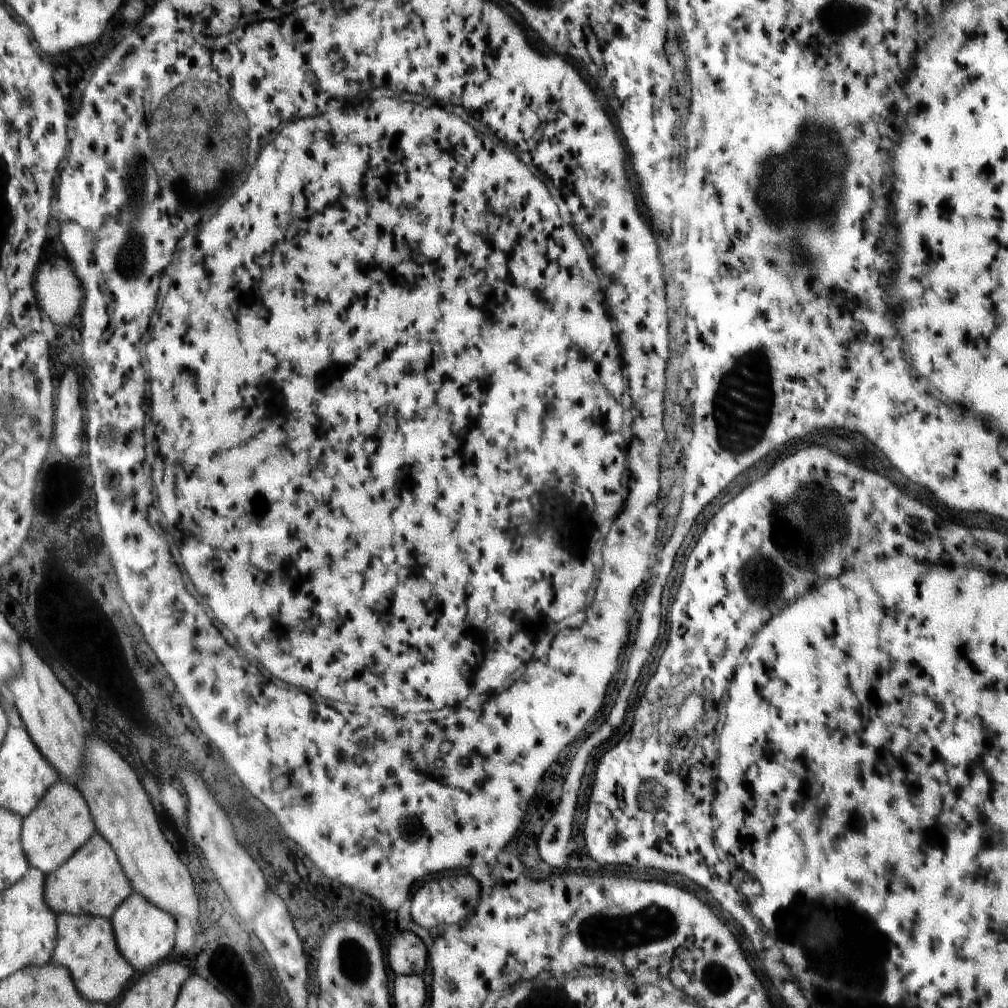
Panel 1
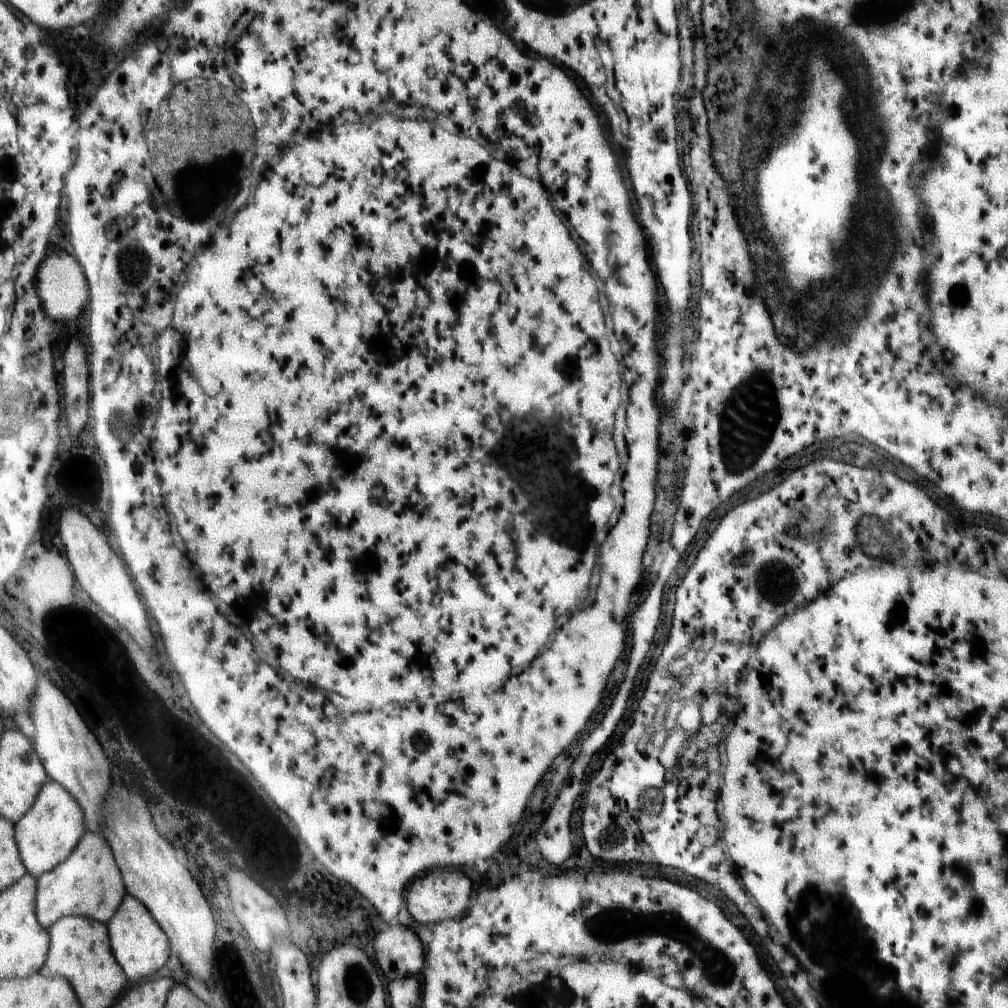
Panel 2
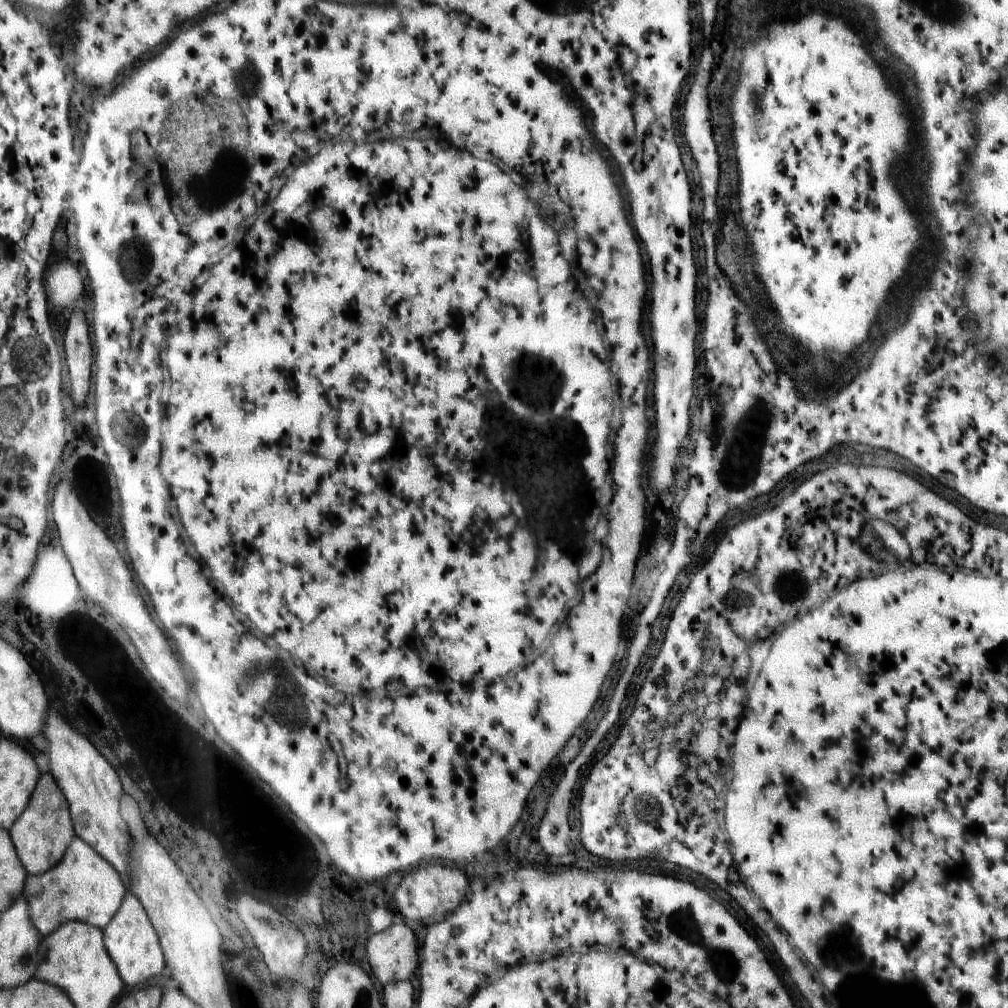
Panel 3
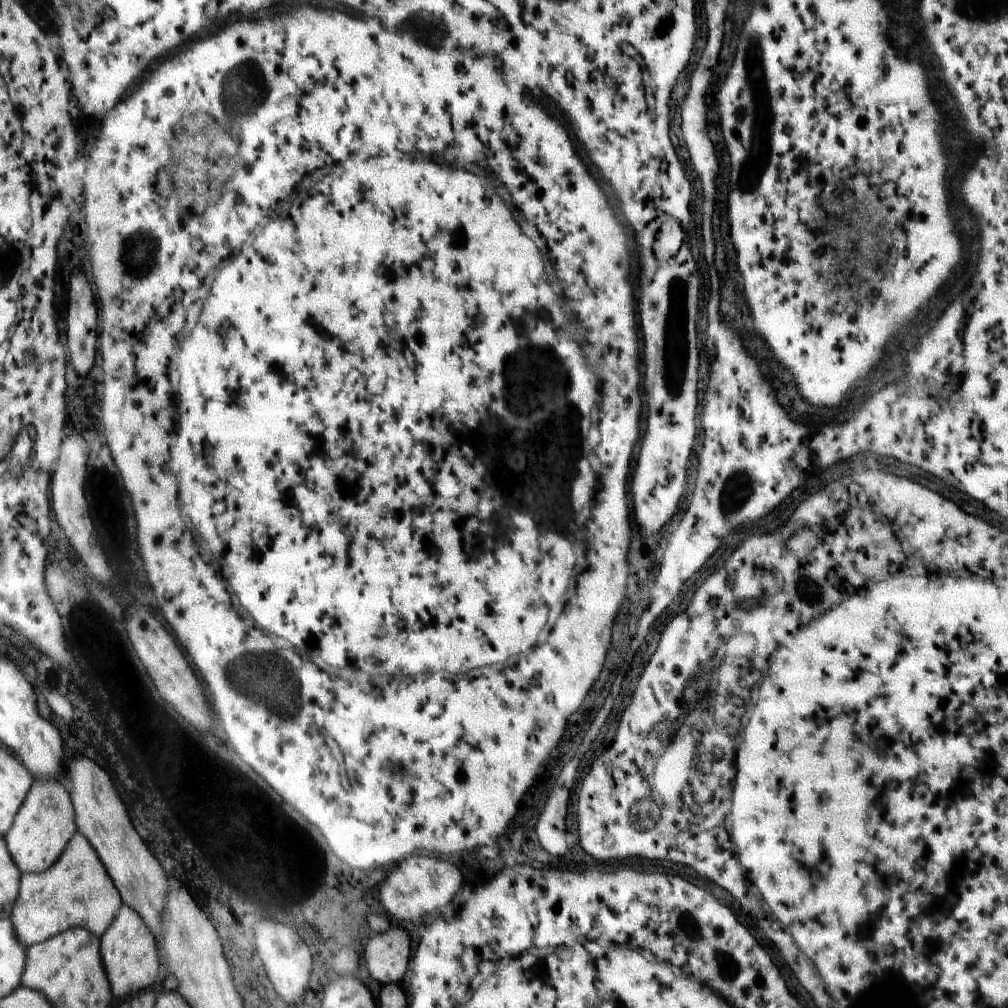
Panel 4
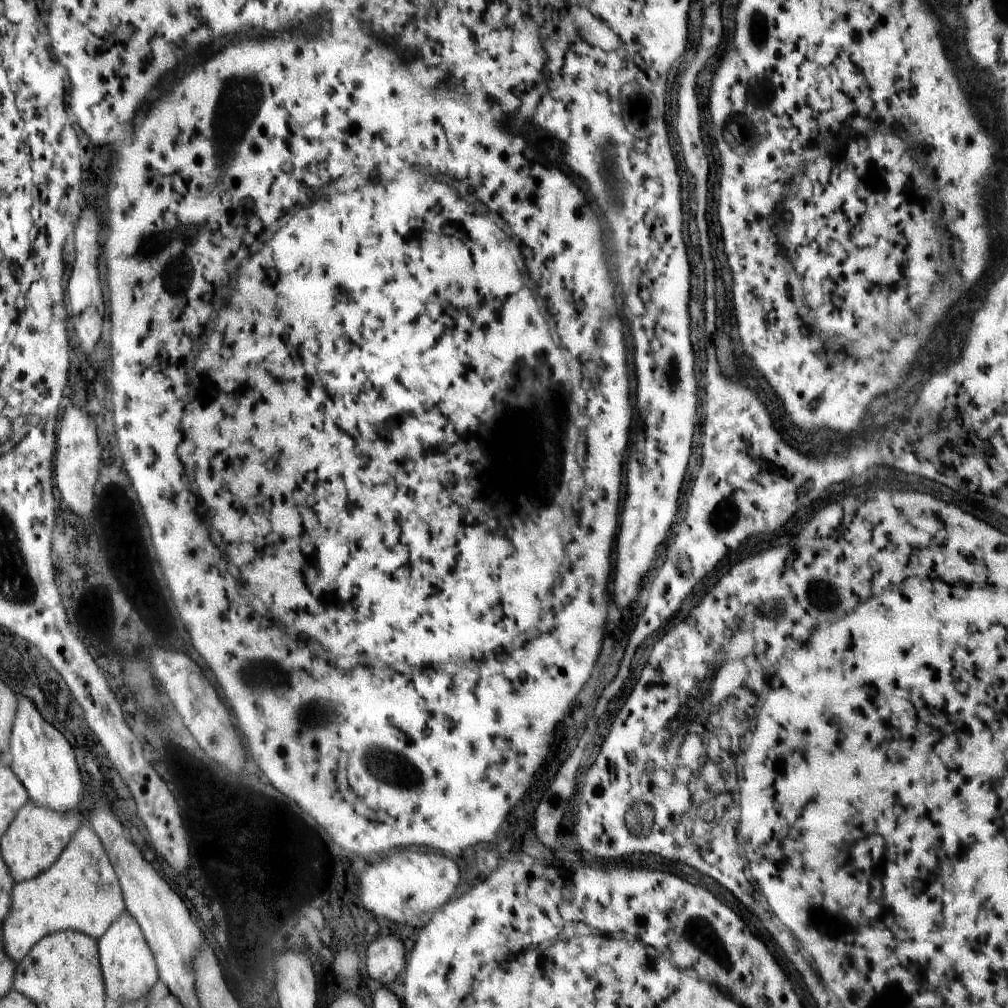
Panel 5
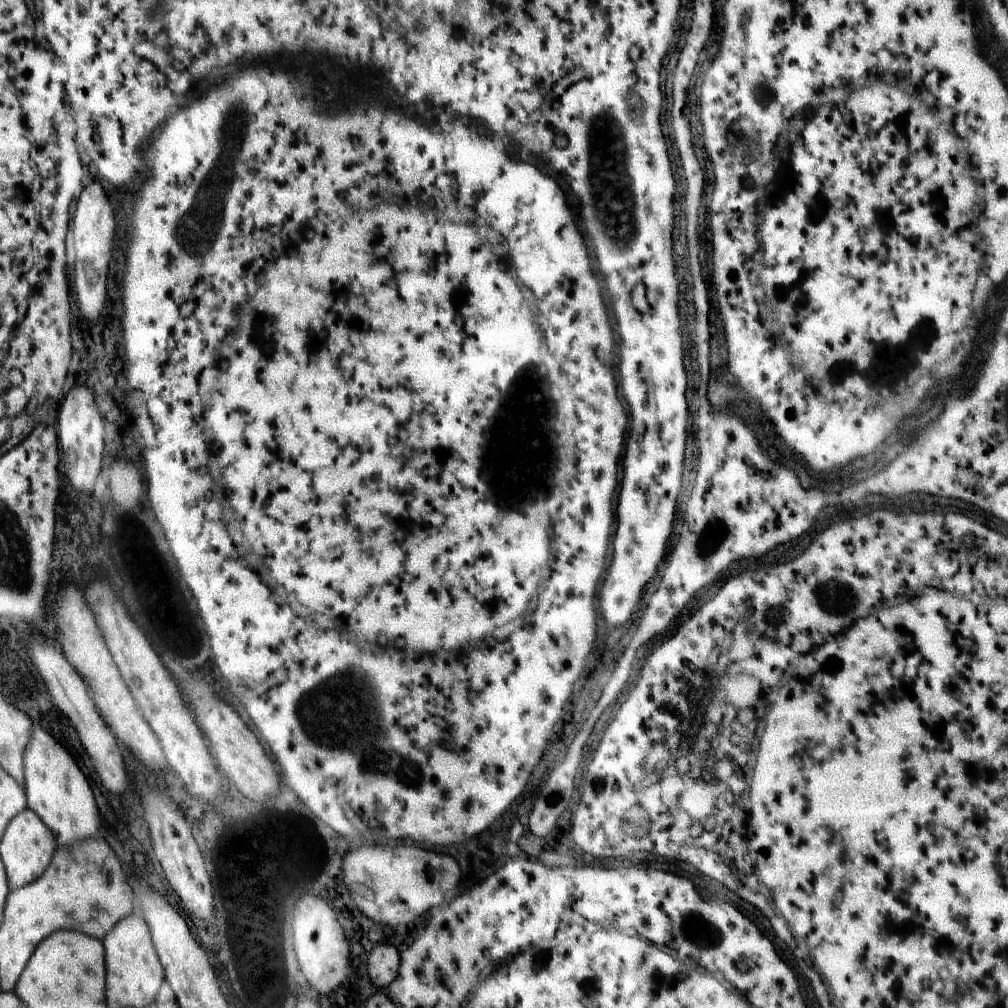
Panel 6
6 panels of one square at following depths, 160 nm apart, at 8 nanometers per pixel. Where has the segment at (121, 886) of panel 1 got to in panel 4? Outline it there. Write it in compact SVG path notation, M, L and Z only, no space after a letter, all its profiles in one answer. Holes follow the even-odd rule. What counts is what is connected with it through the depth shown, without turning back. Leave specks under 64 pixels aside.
M77 831L56 864L44 873L21 876L20 892L10 918L18 942L27 949L73 927L85 928L100 938L122 906L120 895L94 846Z

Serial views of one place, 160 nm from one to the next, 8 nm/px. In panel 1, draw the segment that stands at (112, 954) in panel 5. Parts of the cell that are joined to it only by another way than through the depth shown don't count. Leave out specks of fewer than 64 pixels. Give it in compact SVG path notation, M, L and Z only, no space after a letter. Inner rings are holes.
M132 892L118 906L110 919L121 954L136 970L148 970L154 962L158 962L160 958L170 954L170 950L174 946L174 932L176 932L174 917L155 907L143 895Z

